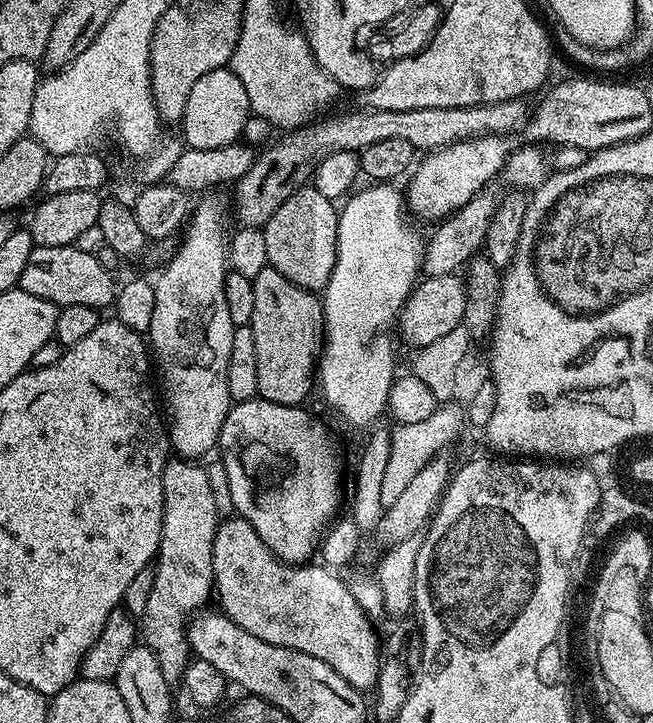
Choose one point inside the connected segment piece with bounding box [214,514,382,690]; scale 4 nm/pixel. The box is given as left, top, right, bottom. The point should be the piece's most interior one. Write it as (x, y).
(307, 607)

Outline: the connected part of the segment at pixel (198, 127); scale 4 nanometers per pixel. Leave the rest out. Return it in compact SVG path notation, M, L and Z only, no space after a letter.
M231 67L210 70L210 74L202 74L202 78L190 86L190 98L186 98L182 121L183 143L198 150L218 150L218 146L235 144L244 135L251 110L250 98L246 98L246 90L242 87L242 82L238 82Z

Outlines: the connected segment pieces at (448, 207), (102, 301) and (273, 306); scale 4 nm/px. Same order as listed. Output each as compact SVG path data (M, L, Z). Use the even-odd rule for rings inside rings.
M508 134L479 136L462 142L454 142L450 146L437 148L435 152L427 153L423 157L424 161L421 159L415 165L411 175L407 177L407 180L409 179L408 192L406 188L407 211L417 221L439 222L445 216L450 216L462 206L466 206L470 198L478 195L483 188L489 187L493 183L492 179L495 176L497 179L503 173L504 163L508 161L509 154L514 151L512 139L513 137Z
M46 246L33 247L26 270L22 270L22 278L18 285L19 291L34 294L34 298L46 298L52 304L66 306L90 306L97 310L115 301L118 291L117 281L113 273L102 268L102 262L96 257L95 251L80 248L81 246Z
M263 268L252 276L254 314L250 325L254 334L254 351L258 354L258 396L275 404L300 406L314 392L314 381L318 376L318 361L324 344L324 305L315 291L295 285L274 268Z

